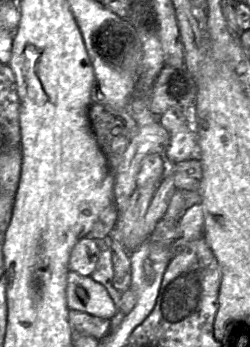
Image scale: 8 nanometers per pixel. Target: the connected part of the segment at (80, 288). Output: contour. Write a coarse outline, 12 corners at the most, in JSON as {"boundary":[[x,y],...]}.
{"boundary":[[67,275],[69,310],[110,320],[118,311],[102,284]]}

